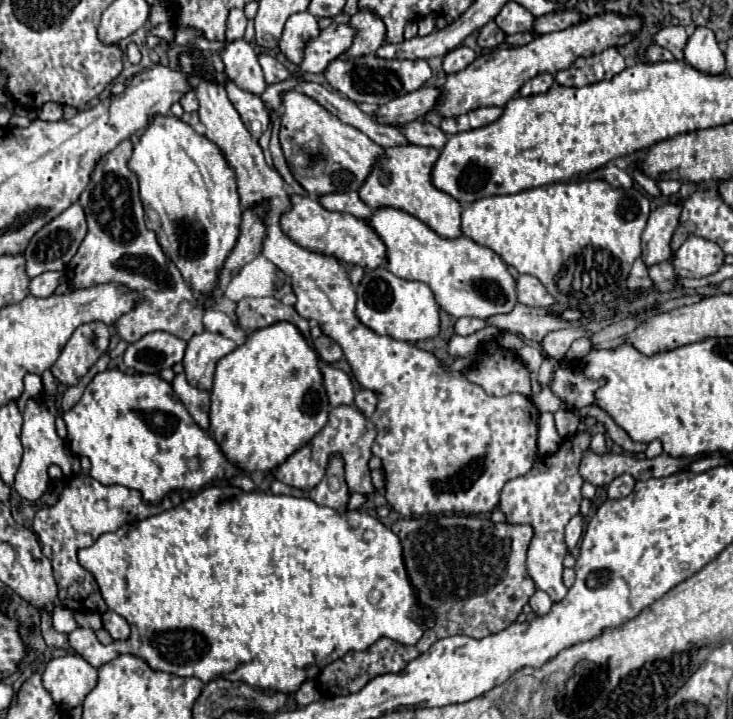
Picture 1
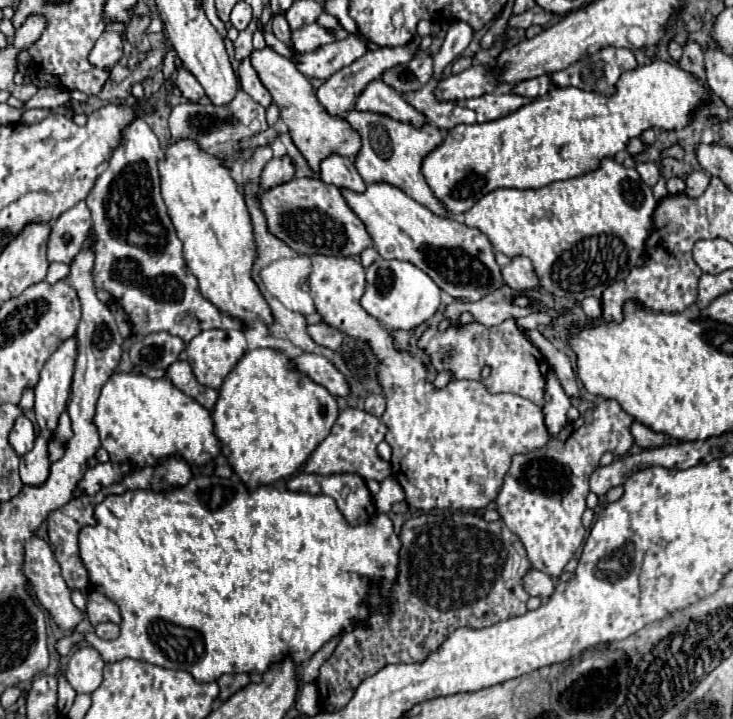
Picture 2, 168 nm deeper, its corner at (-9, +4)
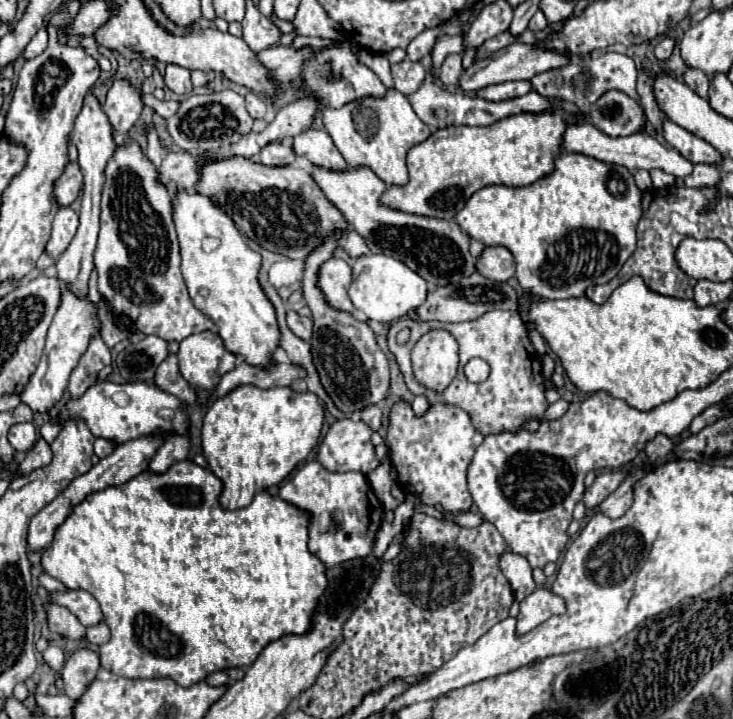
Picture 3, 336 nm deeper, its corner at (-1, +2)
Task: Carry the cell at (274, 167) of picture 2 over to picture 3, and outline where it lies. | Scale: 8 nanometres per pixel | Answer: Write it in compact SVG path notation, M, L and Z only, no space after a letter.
M271 141L269 145L265 145L265 149L261 149L259 153L259 163L263 165L289 165L295 161L295 153L291 149L291 145L285 145L283 141Z

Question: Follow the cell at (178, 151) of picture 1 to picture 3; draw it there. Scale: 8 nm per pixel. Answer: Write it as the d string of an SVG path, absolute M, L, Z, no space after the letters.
M179 191L173 219L181 243L181 271L195 307L219 327L219 337L229 353L243 355L249 365L269 365L281 333L275 307L257 281L261 255L249 249L231 217L205 195Z

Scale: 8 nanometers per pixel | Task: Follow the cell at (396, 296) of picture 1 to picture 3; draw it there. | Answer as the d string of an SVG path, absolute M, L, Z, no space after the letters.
M361 255L353 261L353 283L349 287L349 299L353 301L355 309L361 311L367 319L379 323L391 323L401 319L407 311L417 309L427 297L427 283L415 271L411 271L405 263L379 255Z

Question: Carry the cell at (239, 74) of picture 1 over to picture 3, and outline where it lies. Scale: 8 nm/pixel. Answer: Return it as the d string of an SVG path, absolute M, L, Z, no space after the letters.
M249 93L249 95L245 97L245 101L247 101L247 111L249 111L249 115L251 115L253 119L263 119L263 117L265 117L267 103L265 103L259 95Z

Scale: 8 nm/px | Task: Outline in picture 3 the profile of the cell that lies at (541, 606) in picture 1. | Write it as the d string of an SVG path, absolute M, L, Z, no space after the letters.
M505 551L501 555L501 573L505 573L507 581L511 583L511 589L515 593L517 601L523 601L529 593L533 593L537 589L533 575L531 575L531 565L527 563L525 557L513 553L513 551Z

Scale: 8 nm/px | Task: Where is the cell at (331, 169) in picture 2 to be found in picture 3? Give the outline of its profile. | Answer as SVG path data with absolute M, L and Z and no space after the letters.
M307 129L293 137L293 149L297 155L307 157L313 165L321 165L333 171L343 171L347 169L347 161L341 157L337 151L333 139L329 137L327 131L323 129Z

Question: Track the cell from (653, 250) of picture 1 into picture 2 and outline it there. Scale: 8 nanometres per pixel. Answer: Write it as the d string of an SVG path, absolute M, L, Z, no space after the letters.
M695 171L695 173L691 173L689 177L687 177L687 189L685 189L685 195L689 195L689 197L699 197L699 195L703 195L703 191L707 189L707 185L709 185L709 175L705 173L705 171Z

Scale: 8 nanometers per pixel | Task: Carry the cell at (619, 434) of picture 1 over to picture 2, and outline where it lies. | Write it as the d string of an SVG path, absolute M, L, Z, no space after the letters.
M633 421L631 423L631 435L635 439L635 443L643 449L651 449L651 447L661 447L665 443L665 435L663 433L655 433L649 427Z

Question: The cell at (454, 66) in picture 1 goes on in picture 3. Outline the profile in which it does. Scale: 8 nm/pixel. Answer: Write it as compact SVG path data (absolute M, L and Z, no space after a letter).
M449 55L445 59L445 63L441 65L439 79L441 79L441 83L445 87L455 87L457 81L459 81L459 77L461 77L461 71L463 71L461 69L461 55Z

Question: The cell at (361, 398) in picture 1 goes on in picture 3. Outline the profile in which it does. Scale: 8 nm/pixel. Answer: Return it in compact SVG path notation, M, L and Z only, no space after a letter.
M377 405L363 409L361 419L363 419L363 421L365 421L373 431L379 431L381 425L383 425L383 413L381 413L381 409L379 409Z

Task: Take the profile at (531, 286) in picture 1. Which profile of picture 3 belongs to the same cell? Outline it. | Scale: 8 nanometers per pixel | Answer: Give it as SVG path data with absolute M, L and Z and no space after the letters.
M497 245L497 247L485 247L483 253L477 257L477 273L491 281L507 281L515 275L515 261L509 249Z

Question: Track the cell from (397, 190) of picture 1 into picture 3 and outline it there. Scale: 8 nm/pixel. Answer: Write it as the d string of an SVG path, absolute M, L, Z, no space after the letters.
M387 89L385 97L363 97L351 101L349 105L343 105L339 109L325 107L321 113L325 129L333 137L345 161L351 167L369 167L387 185L407 183L405 155L413 145L423 143L431 135L429 125L425 125L415 115L407 95L399 93L397 89Z

